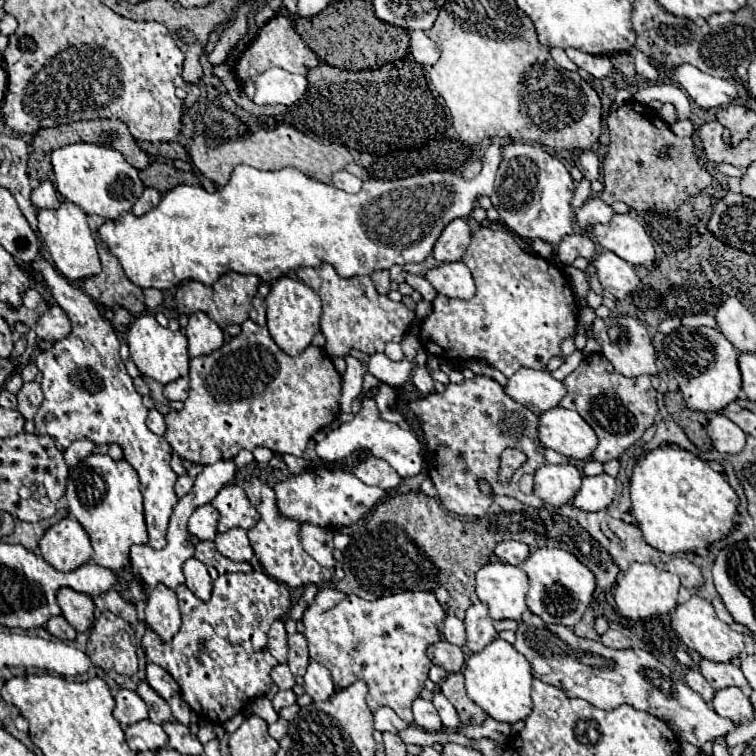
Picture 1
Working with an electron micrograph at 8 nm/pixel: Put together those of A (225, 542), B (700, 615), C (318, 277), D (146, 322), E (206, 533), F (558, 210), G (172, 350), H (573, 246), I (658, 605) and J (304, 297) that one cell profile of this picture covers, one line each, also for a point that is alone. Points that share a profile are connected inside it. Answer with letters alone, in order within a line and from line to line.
A
B
C
D G
E
F
H
I
J

